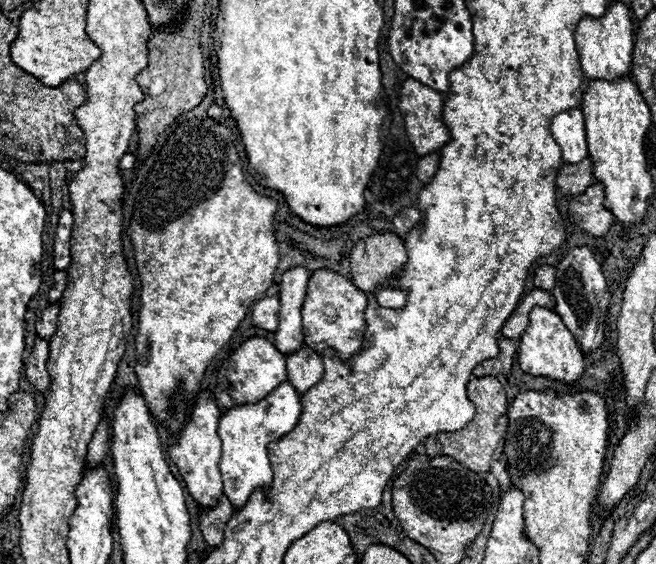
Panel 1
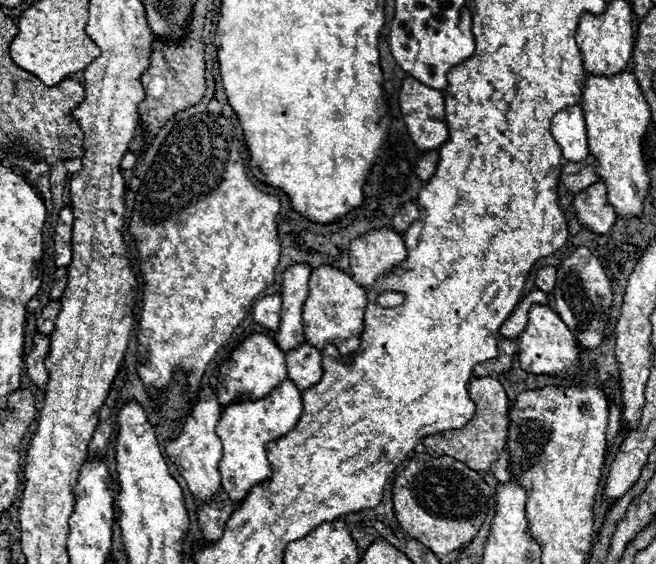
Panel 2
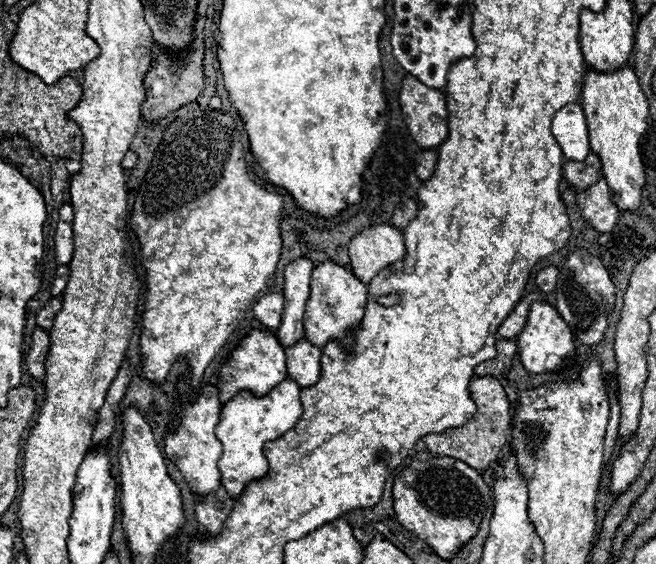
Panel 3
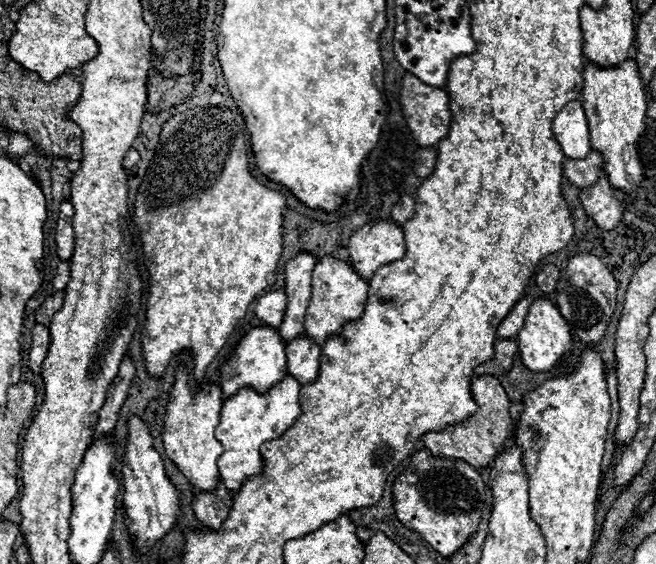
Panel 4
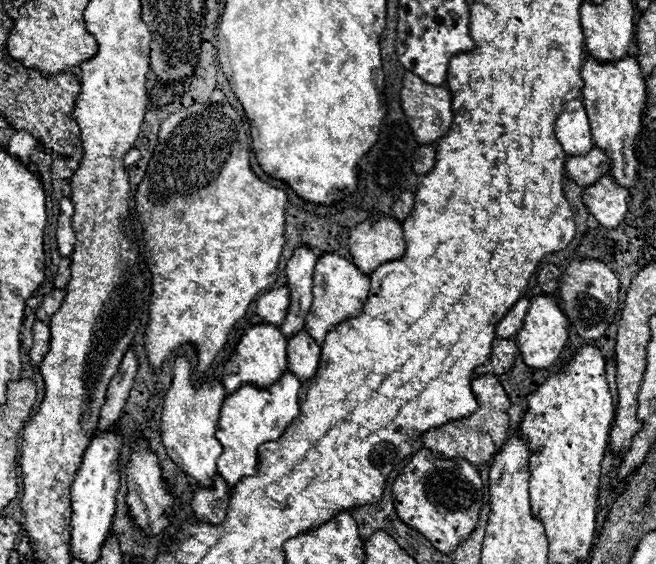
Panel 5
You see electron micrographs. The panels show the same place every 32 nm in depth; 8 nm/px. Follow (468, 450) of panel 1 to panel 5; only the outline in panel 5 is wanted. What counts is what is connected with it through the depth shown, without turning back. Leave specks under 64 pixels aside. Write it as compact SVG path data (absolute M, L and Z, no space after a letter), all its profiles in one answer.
M480 374L472 380L472 392L478 400L478 410L472 412L470 416L464 416L460 420L448 422L440 428L428 430L424 432L420 438L424 442L424 446L428 450L432 450L432 454L436 454L438 458L456 458L456 456L464 456L470 464L480 466L480 464L488 464L494 456L494 452L498 448L502 448L502 444L508 438L508 428L510 428L510 418L508 418L508 408L510 408L510 400L506 390L502 388L500 380L494 374Z

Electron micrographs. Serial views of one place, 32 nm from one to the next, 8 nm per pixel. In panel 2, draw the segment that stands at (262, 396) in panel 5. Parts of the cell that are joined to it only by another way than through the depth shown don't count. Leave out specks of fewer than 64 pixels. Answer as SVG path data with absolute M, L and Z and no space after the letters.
M288 378L260 400L240 400L236 404L232 402L224 406L220 422L216 426L216 434L222 440L224 448L218 468L222 472L222 488L234 502L242 502L242 498L254 484L260 484L272 474L264 444L290 432L300 420L300 416L302 416L300 390Z

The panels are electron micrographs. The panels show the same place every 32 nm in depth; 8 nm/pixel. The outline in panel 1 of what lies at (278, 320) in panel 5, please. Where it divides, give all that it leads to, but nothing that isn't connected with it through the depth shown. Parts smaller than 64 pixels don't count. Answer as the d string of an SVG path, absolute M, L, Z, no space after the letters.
M266 296L266 298L258 300L252 308L254 326L260 326L268 332L274 332L278 328L278 310L280 310L278 296Z

